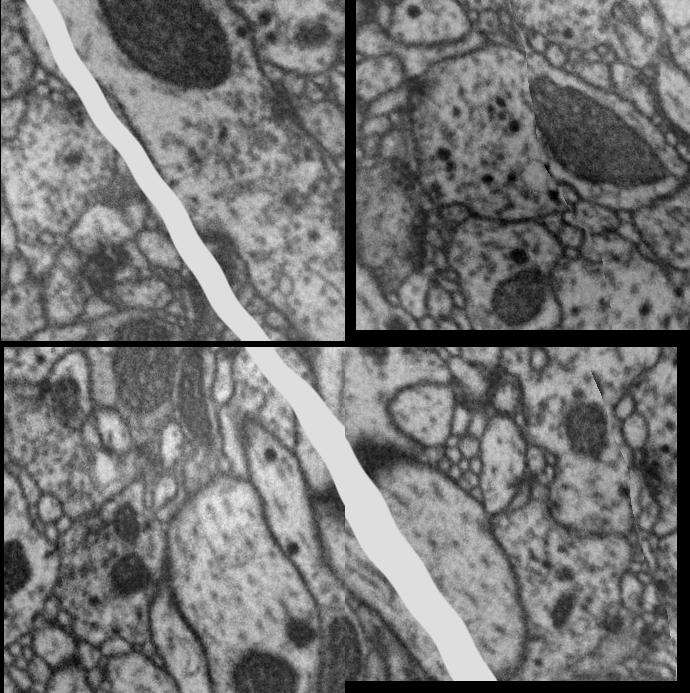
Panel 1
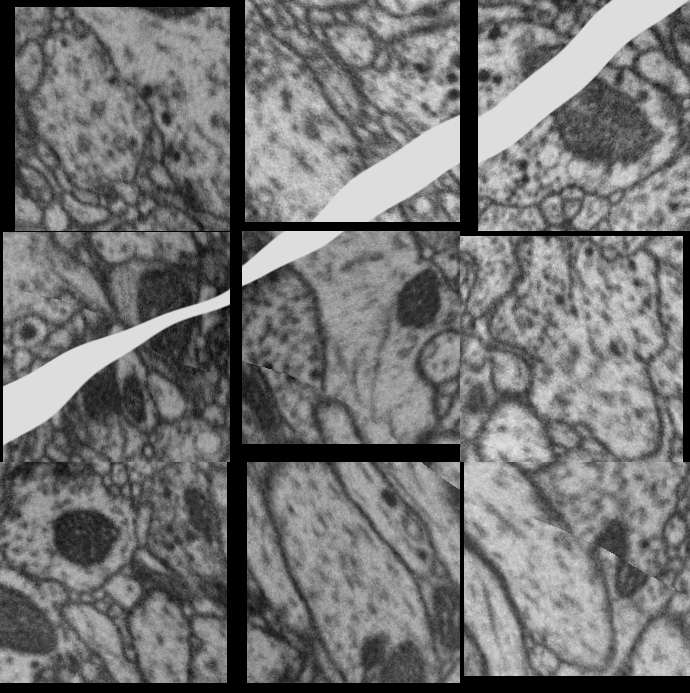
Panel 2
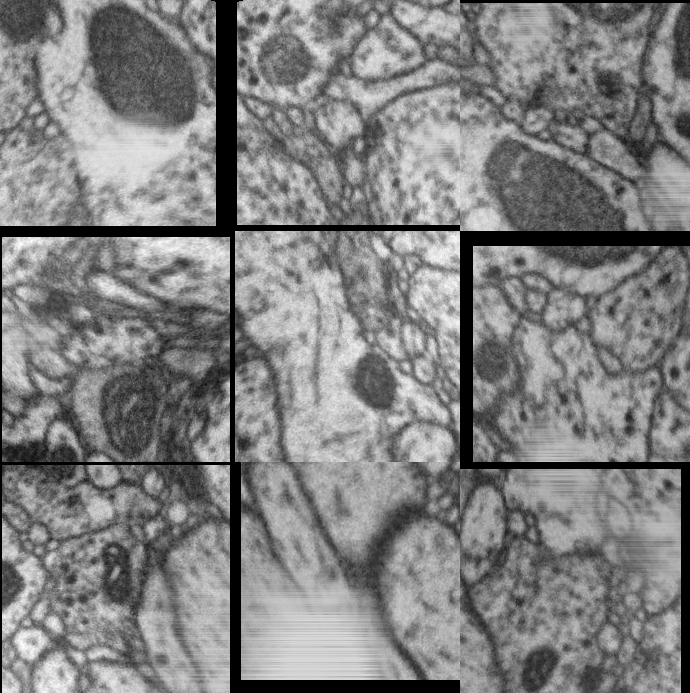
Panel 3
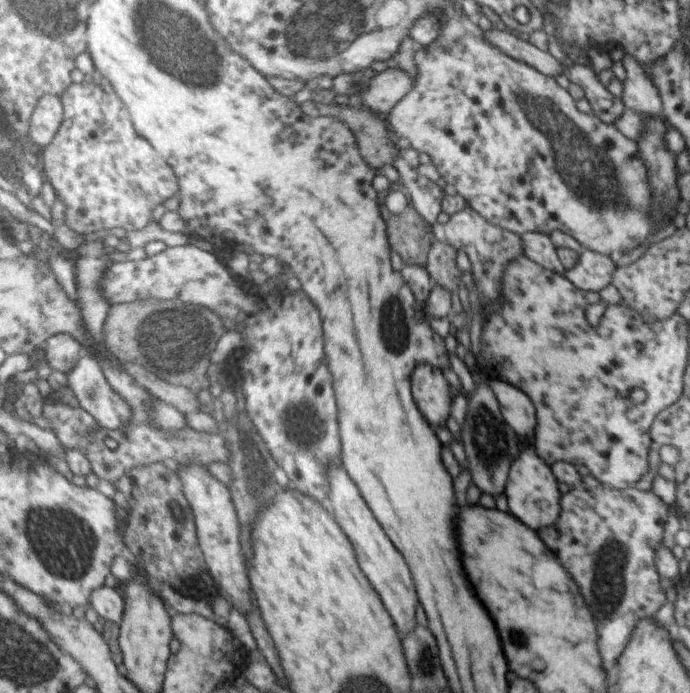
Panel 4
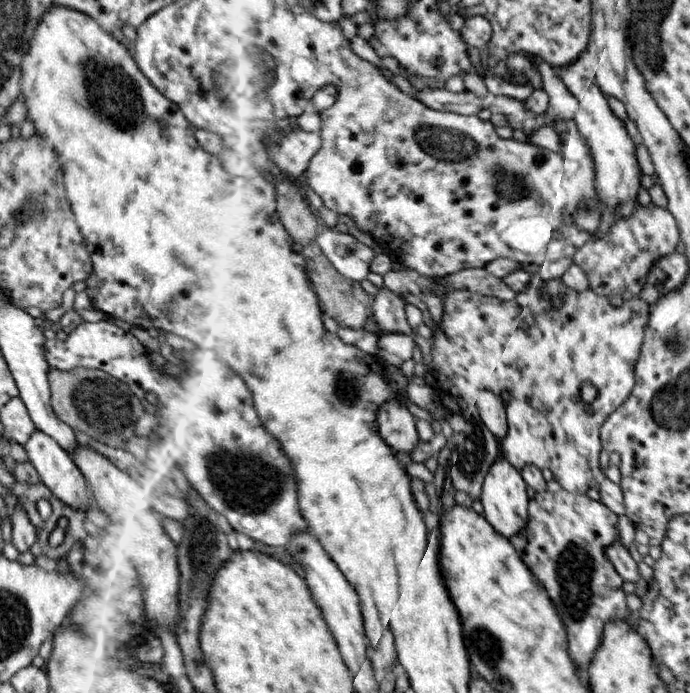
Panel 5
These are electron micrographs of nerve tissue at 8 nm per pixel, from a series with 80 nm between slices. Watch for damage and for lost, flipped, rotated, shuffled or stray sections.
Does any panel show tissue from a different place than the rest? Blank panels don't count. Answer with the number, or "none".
none

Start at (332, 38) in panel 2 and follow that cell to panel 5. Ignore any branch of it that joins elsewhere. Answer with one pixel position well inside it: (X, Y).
(291, 156)

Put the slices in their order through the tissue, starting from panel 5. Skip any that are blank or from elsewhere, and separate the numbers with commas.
5, 4, 2, 3, 1

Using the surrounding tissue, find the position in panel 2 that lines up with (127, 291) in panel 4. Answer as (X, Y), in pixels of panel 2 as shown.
(124, 248)

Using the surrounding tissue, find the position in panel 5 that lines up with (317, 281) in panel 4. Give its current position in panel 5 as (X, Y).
(231, 354)

